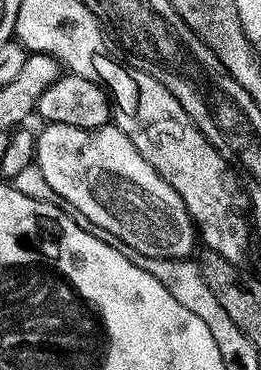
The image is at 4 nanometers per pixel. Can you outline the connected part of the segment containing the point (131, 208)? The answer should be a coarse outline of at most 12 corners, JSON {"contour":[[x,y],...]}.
{"contour":[[48,124],[34,164],[89,227],[188,258],[182,196],[115,124]]}

